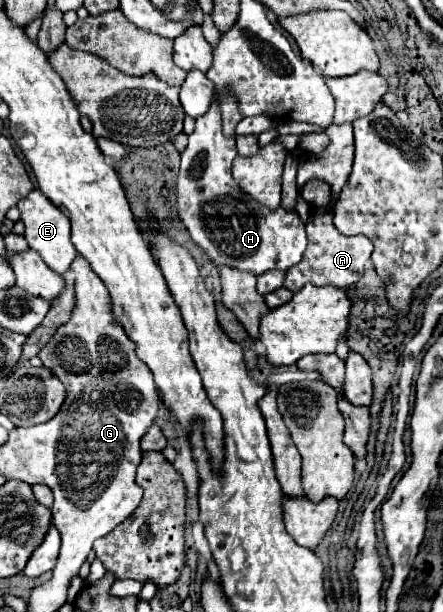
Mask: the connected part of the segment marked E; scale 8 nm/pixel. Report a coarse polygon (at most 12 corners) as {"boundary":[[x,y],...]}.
{"boundary":[[37,188],[17,208],[25,238],[57,274],[75,246],[69,218]]}

